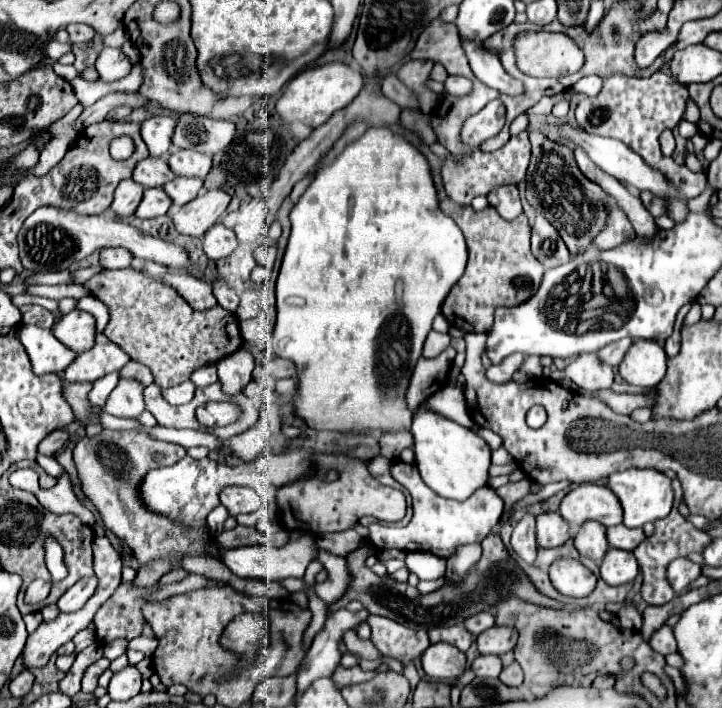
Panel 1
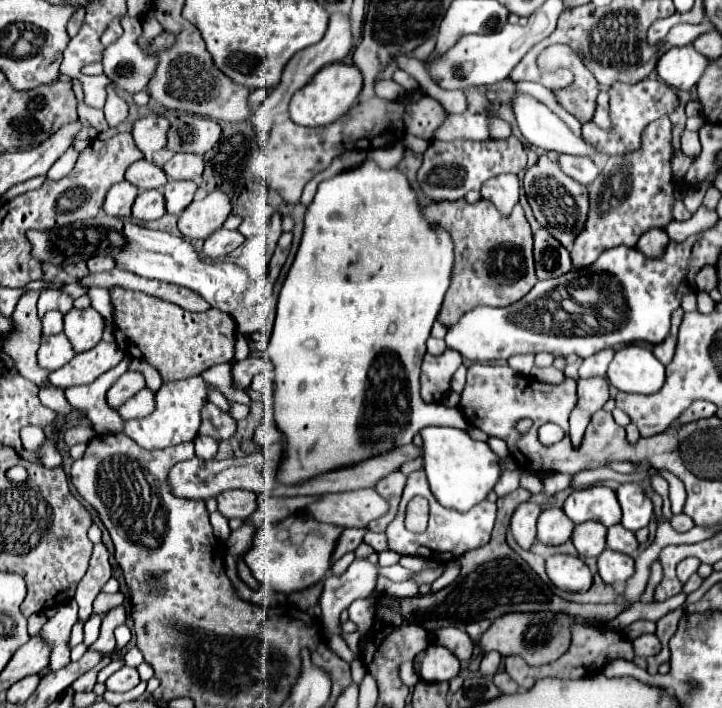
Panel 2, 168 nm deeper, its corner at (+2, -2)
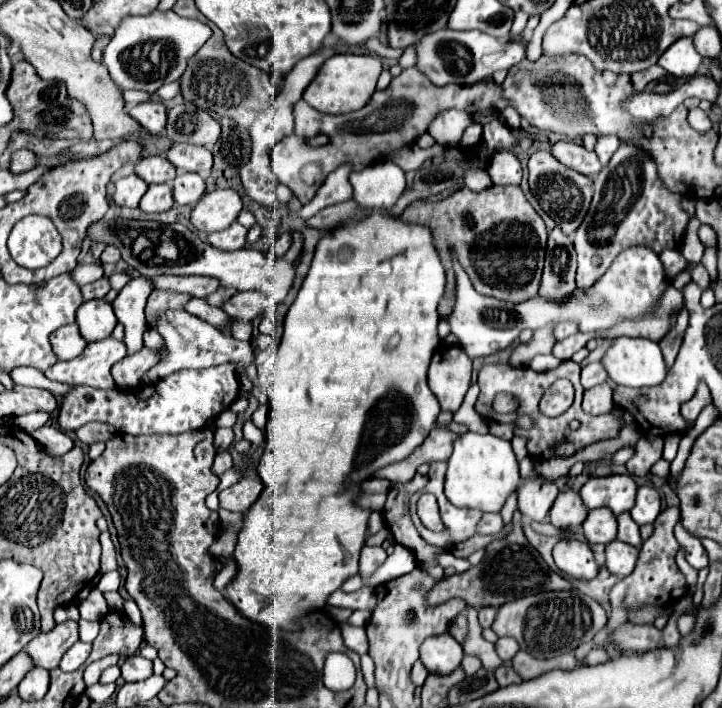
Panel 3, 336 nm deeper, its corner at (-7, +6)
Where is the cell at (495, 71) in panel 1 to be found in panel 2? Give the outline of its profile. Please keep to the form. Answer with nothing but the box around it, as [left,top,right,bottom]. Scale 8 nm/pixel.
[512,92,594,154]

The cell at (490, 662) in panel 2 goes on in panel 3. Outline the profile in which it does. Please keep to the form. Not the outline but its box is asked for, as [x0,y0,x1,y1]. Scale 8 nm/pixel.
[495,638,519,664]

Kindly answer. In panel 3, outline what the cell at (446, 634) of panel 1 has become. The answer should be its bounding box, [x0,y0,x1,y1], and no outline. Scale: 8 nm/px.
[463,610,501,670]

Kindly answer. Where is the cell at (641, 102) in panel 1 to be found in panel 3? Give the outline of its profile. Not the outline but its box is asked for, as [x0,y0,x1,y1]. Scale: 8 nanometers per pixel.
[595,134,619,166]

